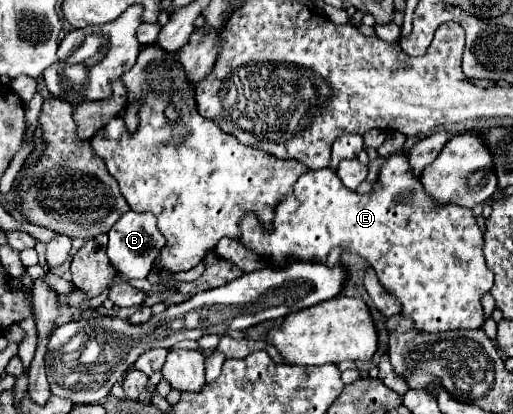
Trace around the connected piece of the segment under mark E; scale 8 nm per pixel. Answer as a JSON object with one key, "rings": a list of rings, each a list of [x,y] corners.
{"rings":[[[404,151],[390,155],[382,163],[374,189],[364,195],[346,189],[342,181],[338,181],[338,175],[330,169],[308,169],[296,181],[294,193],[284,197],[274,207],[272,229],[266,229],[252,213],[242,217],[240,243],[252,253],[264,257],[272,267],[284,267],[294,261],[324,263],[334,247],[354,251],[376,269],[384,289],[388,289],[402,303],[402,315],[412,319],[416,329],[424,333],[480,329],[486,323],[480,299],[490,291],[494,275],[484,263],[484,237],[472,215],[472,209],[462,209],[458,205],[434,209],[434,201],[424,193],[422,183],[412,177]]]}

